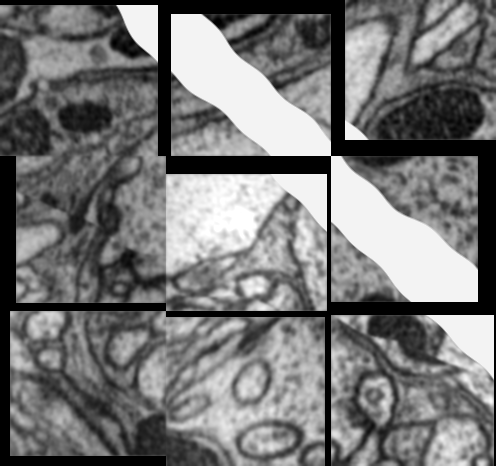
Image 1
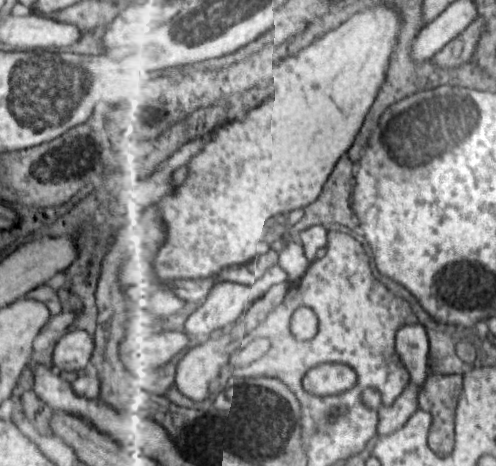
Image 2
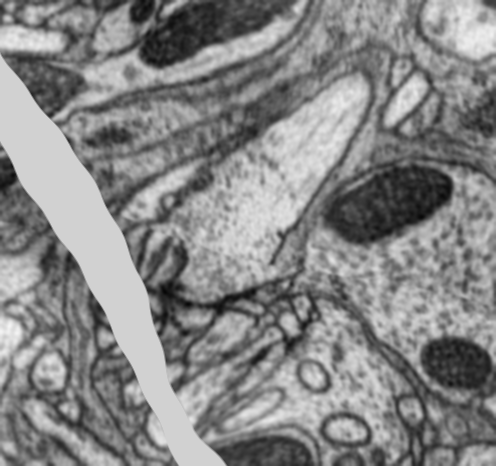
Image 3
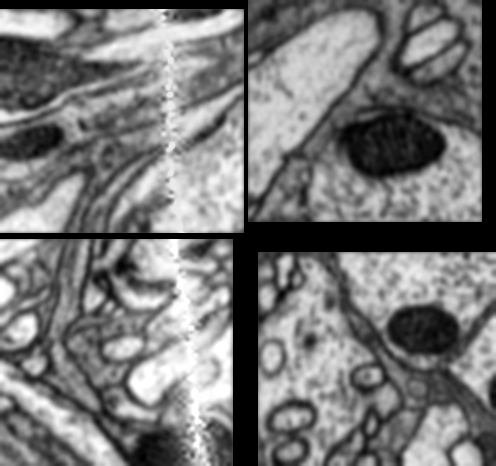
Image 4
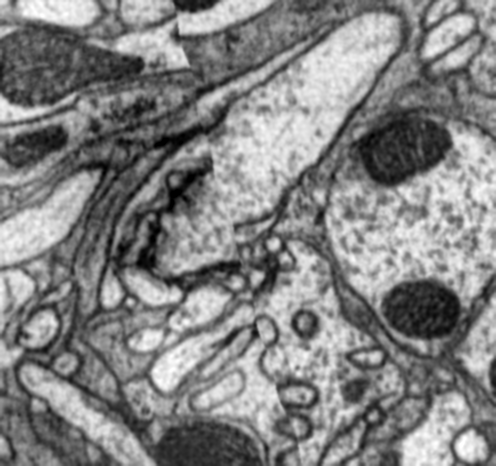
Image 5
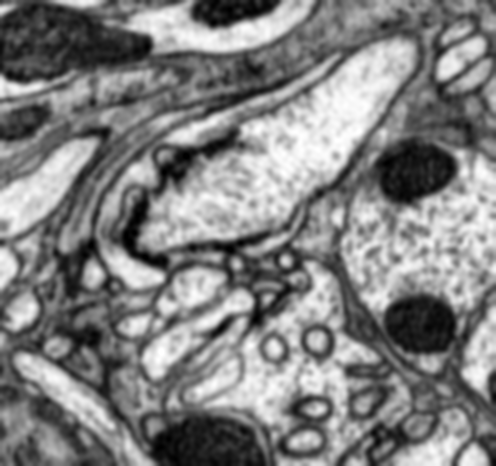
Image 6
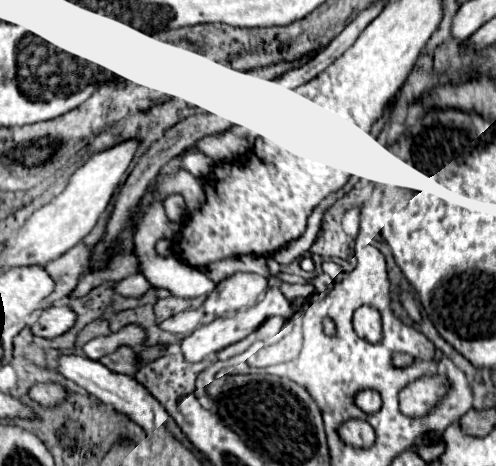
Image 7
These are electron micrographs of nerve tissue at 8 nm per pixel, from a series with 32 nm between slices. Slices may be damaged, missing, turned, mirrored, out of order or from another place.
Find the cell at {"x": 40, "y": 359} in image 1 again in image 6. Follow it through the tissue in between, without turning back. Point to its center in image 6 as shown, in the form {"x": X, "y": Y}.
{"x": 58, "y": 347}

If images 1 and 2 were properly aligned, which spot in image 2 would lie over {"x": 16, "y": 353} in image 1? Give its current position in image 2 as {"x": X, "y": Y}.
{"x": 49, "y": 385}

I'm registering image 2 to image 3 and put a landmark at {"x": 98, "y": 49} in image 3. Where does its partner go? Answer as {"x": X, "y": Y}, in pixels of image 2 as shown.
{"x": 123, "y": 41}

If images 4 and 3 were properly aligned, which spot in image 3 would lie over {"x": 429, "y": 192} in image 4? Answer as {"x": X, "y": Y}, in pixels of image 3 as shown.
{"x": 435, "y": 239}

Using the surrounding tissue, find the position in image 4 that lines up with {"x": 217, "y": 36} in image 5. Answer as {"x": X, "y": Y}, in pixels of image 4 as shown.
{"x": 226, "y": 39}

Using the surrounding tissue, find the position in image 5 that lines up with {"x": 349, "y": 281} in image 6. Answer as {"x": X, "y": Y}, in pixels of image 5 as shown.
{"x": 338, "y": 262}

